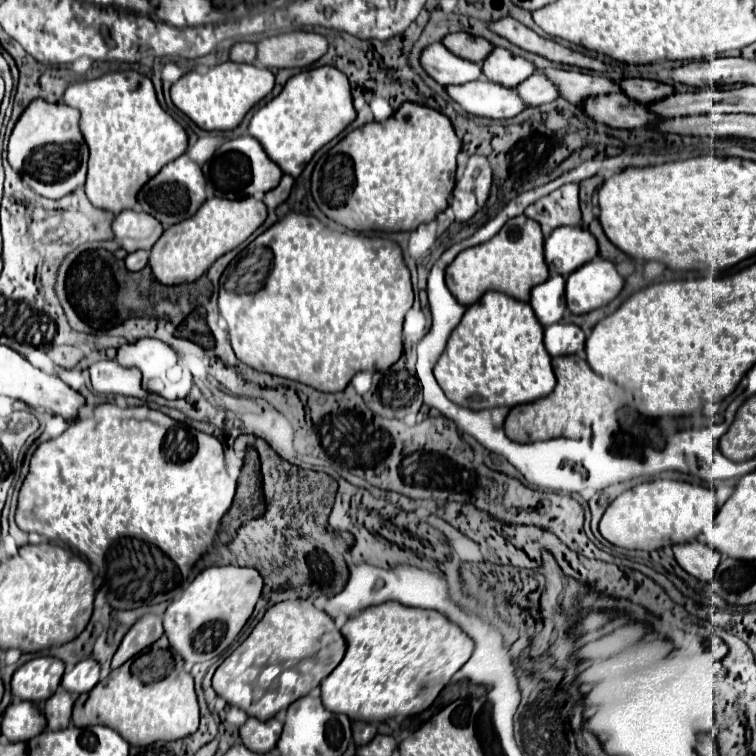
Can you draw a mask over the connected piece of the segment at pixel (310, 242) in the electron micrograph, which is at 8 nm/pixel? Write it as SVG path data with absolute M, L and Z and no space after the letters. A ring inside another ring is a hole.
M290 212L236 256L220 278L218 310L228 324L230 344L244 364L274 376L290 378L322 392L340 392L360 370L390 368L402 354L402 322L414 294L402 250L388 238L330 230L308 214ZM254 254L268 254L268 272L258 276Z

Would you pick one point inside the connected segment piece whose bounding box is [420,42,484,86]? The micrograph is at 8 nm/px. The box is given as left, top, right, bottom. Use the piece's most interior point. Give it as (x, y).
(437, 59)

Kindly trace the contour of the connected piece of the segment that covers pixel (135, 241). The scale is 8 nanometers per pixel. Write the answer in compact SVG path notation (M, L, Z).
M122 210L112 222L114 240L126 252L150 250L162 230L162 224L154 216L136 210Z

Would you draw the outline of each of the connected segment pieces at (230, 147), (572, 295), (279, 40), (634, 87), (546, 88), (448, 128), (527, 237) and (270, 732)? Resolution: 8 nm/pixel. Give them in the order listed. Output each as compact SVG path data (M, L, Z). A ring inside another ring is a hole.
M240 136L240 138L224 142L214 152L214 156L204 164L204 174L208 182L214 186L214 194L228 200L240 200L246 196L266 194L268 190L276 188L276 184L282 178L282 170L278 168L278 164L268 158L260 142L252 136Z
M594 258L566 278L566 304L574 314L586 314L614 300L624 286L624 278L610 260Z
M288 32L260 40L258 64L264 68L306 68L328 52L328 40L316 32Z
M628 78L628 80L620 80L618 84L620 84L622 92L632 96L634 100L640 100L642 104L660 102L660 100L664 100L676 92L668 84L654 82L654 80L642 80L642 78Z
M544 74L530 76L528 80L524 80L524 84L516 86L516 92L520 92L524 100L528 100L528 106L540 106L560 98L558 86Z
M404 102L388 120L368 122L346 134L334 148L330 148L326 162L312 172L312 198L330 220L356 232L416 230L416 226L432 222L440 212L446 210L448 196L457 181L460 146L462 144L448 116L428 106Z
M526 216L508 220L492 240L462 250L446 266L446 286L462 306L474 304L488 290L498 290L520 302L528 302L530 290L546 278L548 266L544 262L544 236L540 224Z
M248 718L246 724L240 728L240 738L246 748L252 748L254 752L270 752L274 750L280 734L282 734L282 720L270 718L266 722L258 718Z

